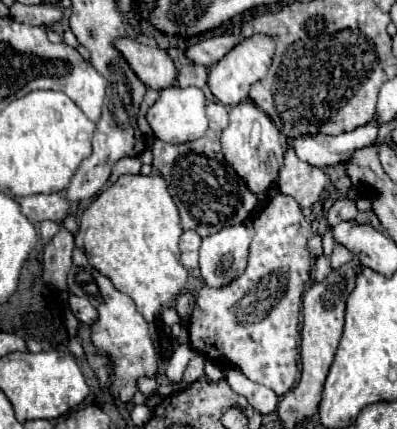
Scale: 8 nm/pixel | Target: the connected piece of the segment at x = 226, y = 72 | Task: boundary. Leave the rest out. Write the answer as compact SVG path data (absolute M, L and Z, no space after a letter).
M253 35L245 41L241 41L235 49L231 49L219 63L215 63L209 69L209 89L211 93L223 103L223 105L239 105L243 101L247 101L247 93L249 87L263 79L263 75L267 75L267 69L271 65L271 57L275 53L275 43L269 35Z

